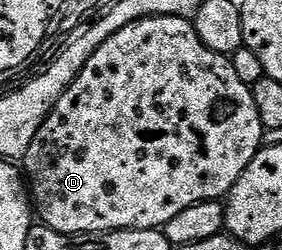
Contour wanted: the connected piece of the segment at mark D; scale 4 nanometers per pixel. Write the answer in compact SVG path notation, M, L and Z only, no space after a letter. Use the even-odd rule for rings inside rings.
M163 16L158 18L140 18L138 22L127 24L127 28L123 28L119 32L115 32L115 36L111 36L104 42L96 52L87 60L85 67L80 70L73 83L63 92L61 99L53 105L53 110L45 118L45 122L39 128L39 132L35 136L35 140L31 140L31 144L27 148L23 159L23 174L27 179L28 189L31 191L31 202L35 207L35 214L44 225L50 230L59 232L60 234L108 234L111 230L156 230L164 228L171 220L175 220L175 216L179 216L179 212L191 208L200 202L215 202L224 199L229 193L229 189L239 180L239 176L243 176L243 172L247 168L247 164L251 164L251 160L257 155L264 140L265 129L259 120L259 108L255 108L255 96L252 89L247 84L243 84L243 80L239 80L239 76L235 73L232 61L224 54L216 54L211 52L211 48L207 48L207 44L203 44L203 40L199 40L197 29L193 27L192 21L188 17L180 18L179 16Z

